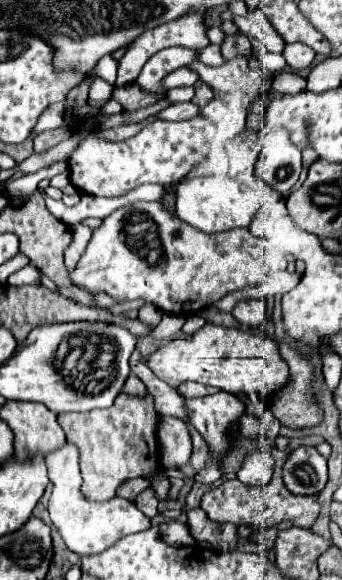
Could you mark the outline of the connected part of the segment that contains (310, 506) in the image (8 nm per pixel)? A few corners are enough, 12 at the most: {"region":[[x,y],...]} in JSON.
{"region":[[287,453],[263,487],[239,479],[205,493],[217,523],[253,531],[291,521],[311,527],[319,503],[293,495],[281,479]]}

